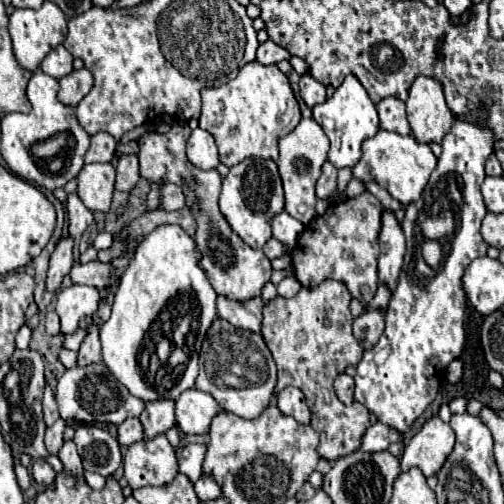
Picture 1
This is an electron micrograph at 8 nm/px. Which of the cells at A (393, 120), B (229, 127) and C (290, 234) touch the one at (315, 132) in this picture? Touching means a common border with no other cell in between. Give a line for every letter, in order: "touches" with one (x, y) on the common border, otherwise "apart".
A: apart
B: touches (283, 136)
C: touches (294, 217)

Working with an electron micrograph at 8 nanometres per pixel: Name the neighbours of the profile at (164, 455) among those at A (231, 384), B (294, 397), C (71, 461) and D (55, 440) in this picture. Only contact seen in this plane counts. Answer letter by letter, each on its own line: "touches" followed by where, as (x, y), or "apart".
A: apart
B: apart
C: apart
D: apart

